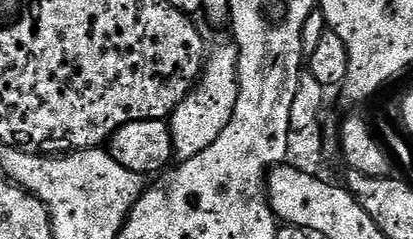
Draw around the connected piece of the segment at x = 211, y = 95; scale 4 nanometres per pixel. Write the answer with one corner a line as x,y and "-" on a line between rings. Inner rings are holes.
234,42
227,43
214,53
212,50
202,68
198,83
169,118
174,156
178,162
189,161
195,155
199,155
199,151
205,151
215,143
234,114
240,89
240,76
237,71
238,51

